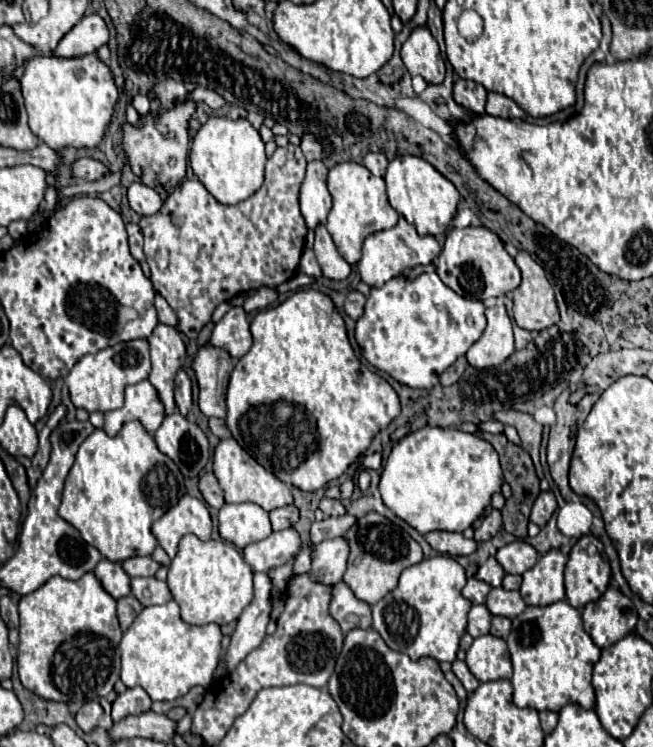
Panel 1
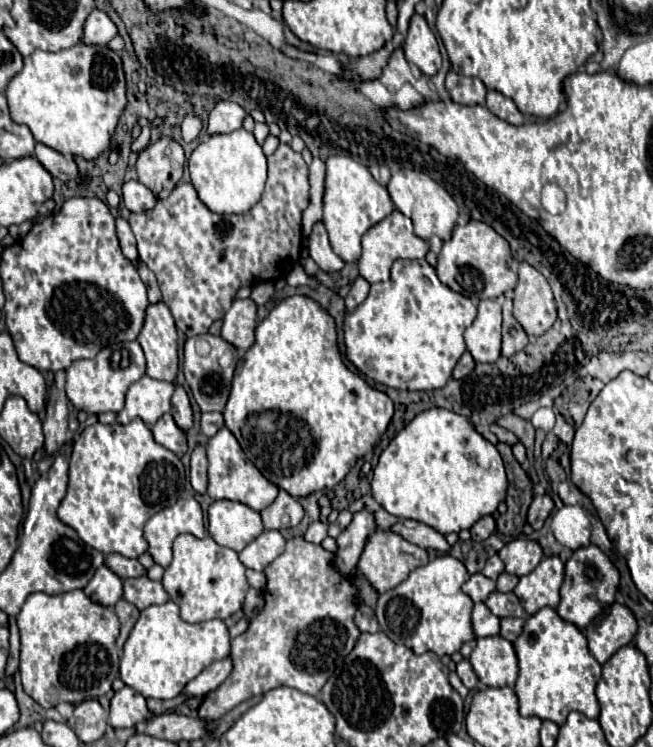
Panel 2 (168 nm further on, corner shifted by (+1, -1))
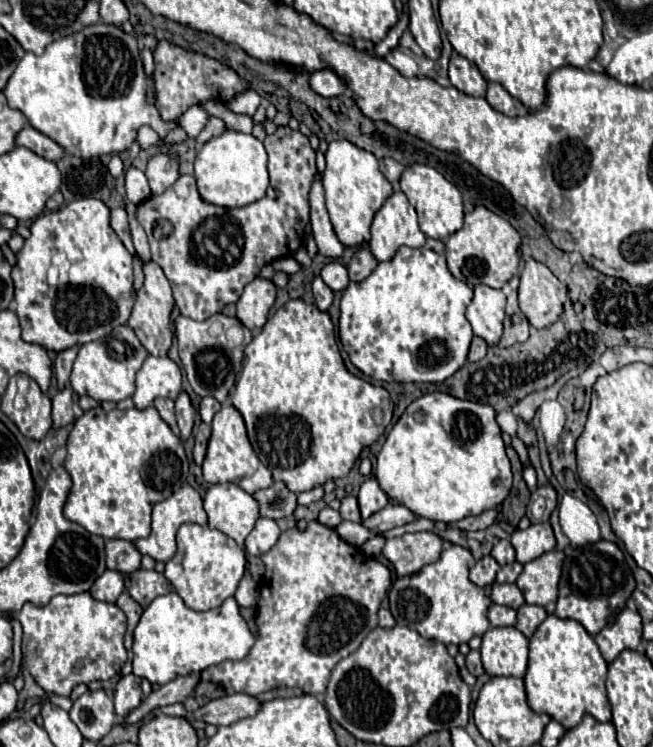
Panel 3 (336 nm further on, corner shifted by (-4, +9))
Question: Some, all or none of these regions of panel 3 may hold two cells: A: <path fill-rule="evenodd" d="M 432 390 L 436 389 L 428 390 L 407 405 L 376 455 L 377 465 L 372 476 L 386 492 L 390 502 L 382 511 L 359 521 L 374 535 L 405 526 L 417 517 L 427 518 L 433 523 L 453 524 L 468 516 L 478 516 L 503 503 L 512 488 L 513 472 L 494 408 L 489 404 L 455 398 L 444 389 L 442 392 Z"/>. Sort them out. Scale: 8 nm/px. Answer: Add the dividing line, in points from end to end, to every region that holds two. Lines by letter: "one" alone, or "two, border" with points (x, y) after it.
A: two, border (390, 502), (405, 505), (417, 516)

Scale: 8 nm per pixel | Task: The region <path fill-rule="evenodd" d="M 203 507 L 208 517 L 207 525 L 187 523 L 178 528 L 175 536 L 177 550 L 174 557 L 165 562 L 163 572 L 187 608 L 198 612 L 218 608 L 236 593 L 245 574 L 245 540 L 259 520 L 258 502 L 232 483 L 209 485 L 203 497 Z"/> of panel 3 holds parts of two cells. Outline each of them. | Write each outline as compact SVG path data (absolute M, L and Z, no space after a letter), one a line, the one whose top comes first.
M232 483L209 485L203 507L208 527L224 532L239 547L245 547L248 534L259 520L258 502L250 493Z
M197 523L182 524L176 533L175 542L177 550L174 557L165 562L163 573L187 608L205 612L218 608L224 600L234 596L245 574L247 555L244 548L239 547L224 532Z

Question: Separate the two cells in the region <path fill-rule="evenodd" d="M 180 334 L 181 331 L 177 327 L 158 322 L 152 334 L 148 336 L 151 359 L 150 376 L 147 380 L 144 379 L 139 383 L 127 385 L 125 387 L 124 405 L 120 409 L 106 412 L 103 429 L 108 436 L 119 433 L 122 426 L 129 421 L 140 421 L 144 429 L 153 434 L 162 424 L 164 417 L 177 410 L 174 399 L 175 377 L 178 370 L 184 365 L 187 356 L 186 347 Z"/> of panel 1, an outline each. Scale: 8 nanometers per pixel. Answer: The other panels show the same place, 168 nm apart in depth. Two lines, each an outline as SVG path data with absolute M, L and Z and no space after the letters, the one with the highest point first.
M158 322L147 338L151 359L147 381L156 387L167 414L177 410L174 399L175 377L187 356L180 334L181 331L177 327Z
M144 379L125 387L124 405L105 414L103 429L108 436L119 433L125 423L140 421L148 433L156 432L167 413L156 387Z

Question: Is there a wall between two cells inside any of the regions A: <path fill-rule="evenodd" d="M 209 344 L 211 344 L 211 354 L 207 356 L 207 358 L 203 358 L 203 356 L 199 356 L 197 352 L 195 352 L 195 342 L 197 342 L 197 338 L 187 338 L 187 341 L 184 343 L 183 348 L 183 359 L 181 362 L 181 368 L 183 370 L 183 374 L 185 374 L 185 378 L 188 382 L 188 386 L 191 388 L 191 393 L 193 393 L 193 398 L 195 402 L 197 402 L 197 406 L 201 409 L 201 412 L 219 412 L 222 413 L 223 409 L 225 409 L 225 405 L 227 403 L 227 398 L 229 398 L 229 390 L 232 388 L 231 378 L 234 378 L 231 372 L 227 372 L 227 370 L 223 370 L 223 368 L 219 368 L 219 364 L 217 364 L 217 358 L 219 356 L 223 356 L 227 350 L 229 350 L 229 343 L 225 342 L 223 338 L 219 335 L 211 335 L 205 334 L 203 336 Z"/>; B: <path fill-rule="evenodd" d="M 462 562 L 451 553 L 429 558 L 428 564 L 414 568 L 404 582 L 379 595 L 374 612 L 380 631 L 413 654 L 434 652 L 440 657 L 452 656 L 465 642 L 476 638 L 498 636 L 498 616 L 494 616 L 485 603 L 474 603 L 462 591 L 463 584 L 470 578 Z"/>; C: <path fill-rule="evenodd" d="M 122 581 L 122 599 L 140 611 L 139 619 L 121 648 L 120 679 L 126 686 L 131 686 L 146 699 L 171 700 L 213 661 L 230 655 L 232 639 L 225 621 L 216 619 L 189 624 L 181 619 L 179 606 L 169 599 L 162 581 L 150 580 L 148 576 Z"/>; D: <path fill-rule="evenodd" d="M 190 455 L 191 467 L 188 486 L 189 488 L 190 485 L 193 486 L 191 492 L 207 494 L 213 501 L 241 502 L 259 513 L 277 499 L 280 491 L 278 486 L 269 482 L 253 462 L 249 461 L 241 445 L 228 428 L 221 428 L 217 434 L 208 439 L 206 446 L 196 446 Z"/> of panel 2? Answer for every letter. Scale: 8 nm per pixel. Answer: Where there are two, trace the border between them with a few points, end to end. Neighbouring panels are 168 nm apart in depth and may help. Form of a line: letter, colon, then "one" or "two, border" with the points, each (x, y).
A: one
B: two, border (474, 603), (471, 610), (471, 626), (476, 637)
C: two, border (170, 599), (163, 603), (149, 605), (140, 611)
D: two, border (205, 446), (208, 476), (207, 493)

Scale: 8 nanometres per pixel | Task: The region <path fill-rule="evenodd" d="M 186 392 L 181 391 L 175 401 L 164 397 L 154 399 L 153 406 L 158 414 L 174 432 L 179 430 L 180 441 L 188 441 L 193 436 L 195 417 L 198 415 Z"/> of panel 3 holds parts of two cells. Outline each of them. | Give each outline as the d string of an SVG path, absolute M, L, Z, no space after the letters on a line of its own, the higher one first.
M181 391L178 399L175 400L175 418L180 434L180 441L188 441L193 436L195 417L198 415L193 403L186 392Z
M164 397L154 399L153 406L158 410L158 414L170 426L171 430L177 431L177 421L175 418L175 401Z

